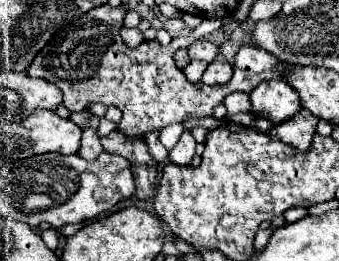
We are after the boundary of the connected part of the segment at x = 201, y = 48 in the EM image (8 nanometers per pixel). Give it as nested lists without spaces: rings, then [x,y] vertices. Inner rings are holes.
[[[197,41],[197,43],[193,43],[189,47],[189,57],[205,61],[205,63],[213,63],[217,53],[219,53],[219,47],[213,45],[213,43],[209,43],[209,41]]]

